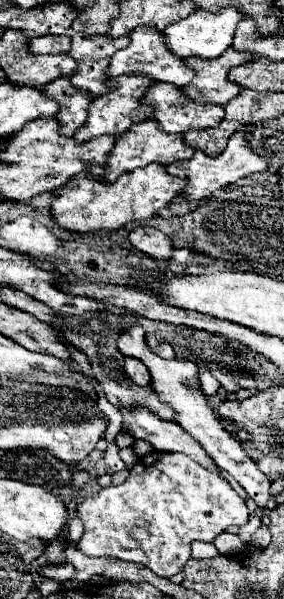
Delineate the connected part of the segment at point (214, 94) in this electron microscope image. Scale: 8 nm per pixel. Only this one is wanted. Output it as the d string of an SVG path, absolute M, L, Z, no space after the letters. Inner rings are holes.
M226 50L220 58L214 58L212 62L200 62L200 58L190 58L186 60L186 66L194 70L194 78L188 86L184 86L182 94L194 102L226 106L228 100L240 94L240 86L232 86L226 76L234 66L246 62L250 62L248 54L236 54L234 50Z

